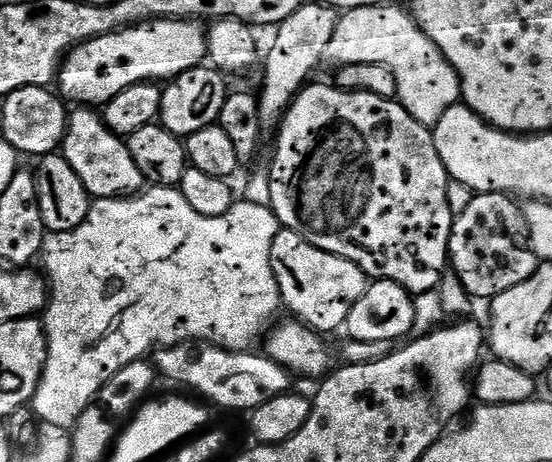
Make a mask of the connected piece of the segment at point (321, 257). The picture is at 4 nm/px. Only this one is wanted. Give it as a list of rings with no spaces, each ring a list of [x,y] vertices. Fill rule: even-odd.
[[[280,230],[272,242],[272,270],[276,274],[282,304],[308,328],[319,334],[334,332],[345,325],[348,310],[360,302],[368,283],[368,277],[356,262],[328,254],[309,244],[298,232]]]

